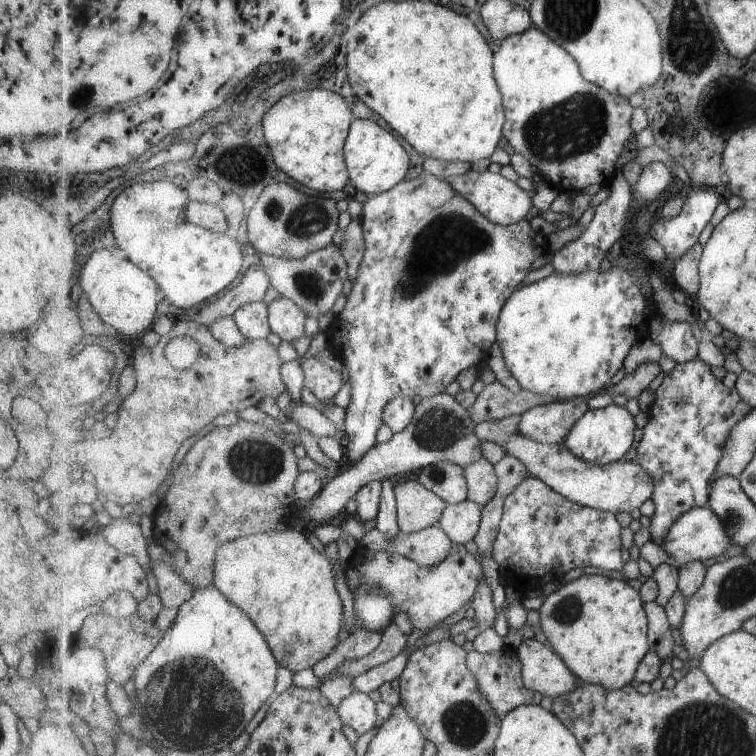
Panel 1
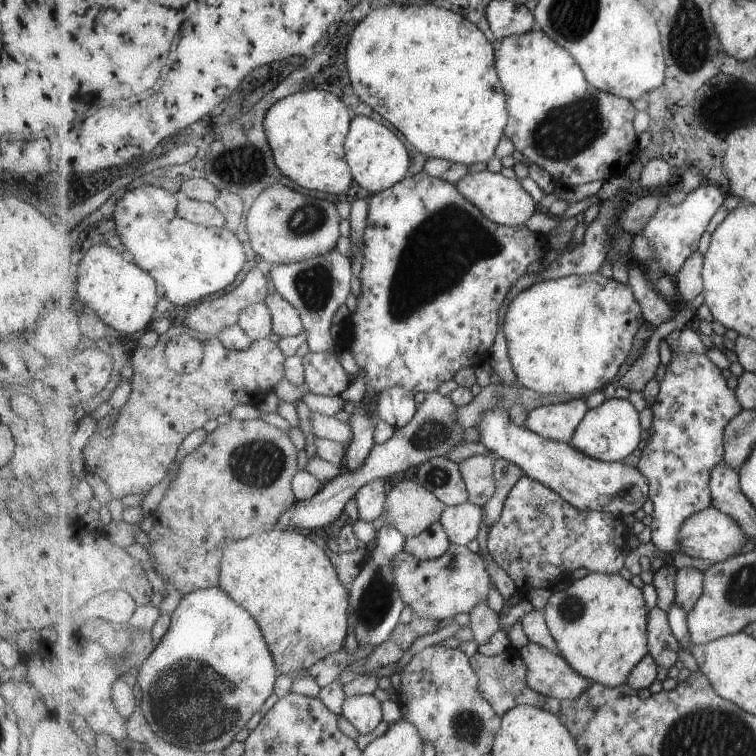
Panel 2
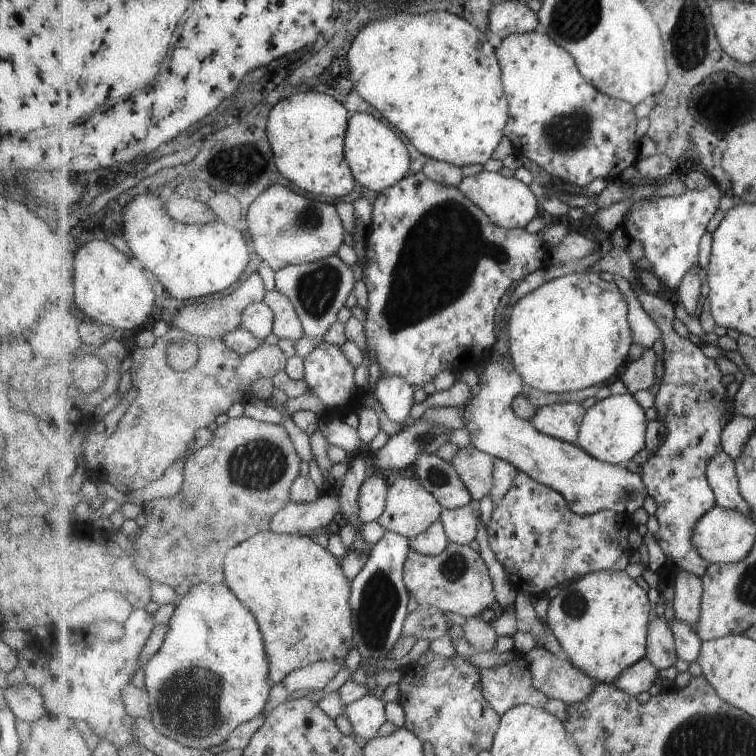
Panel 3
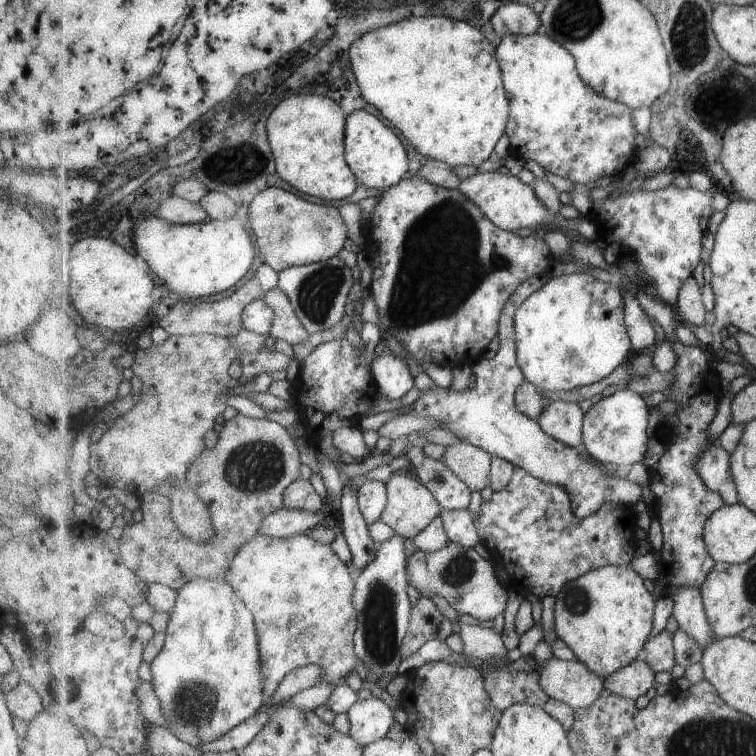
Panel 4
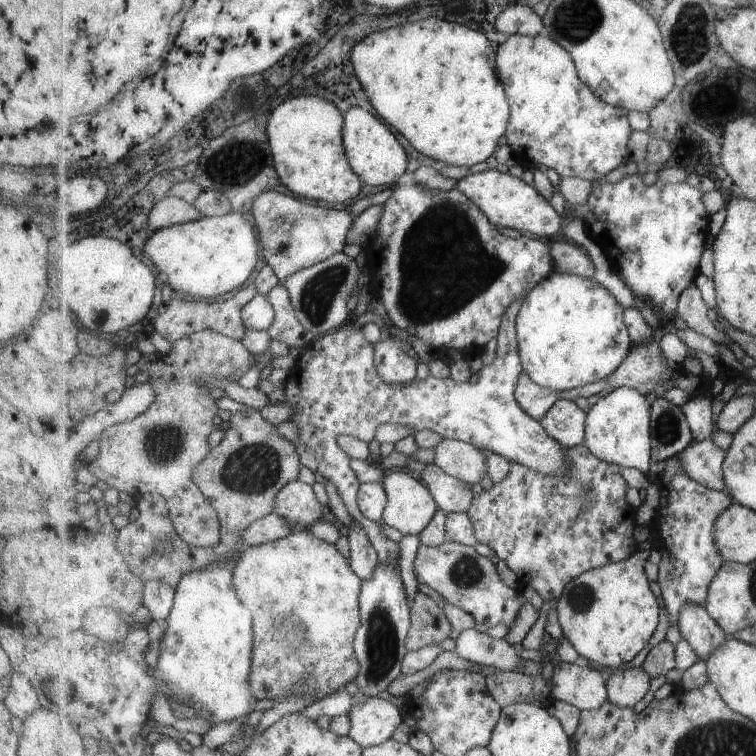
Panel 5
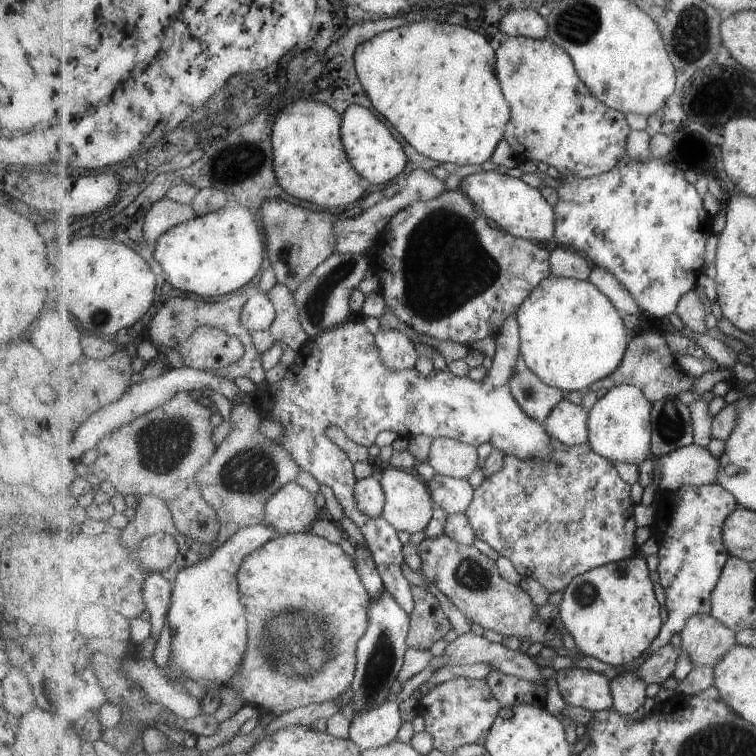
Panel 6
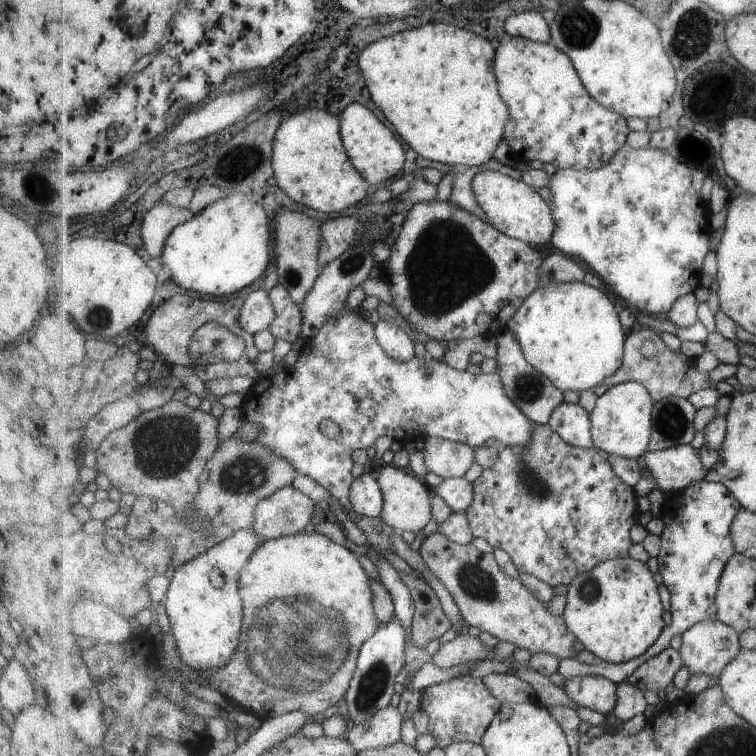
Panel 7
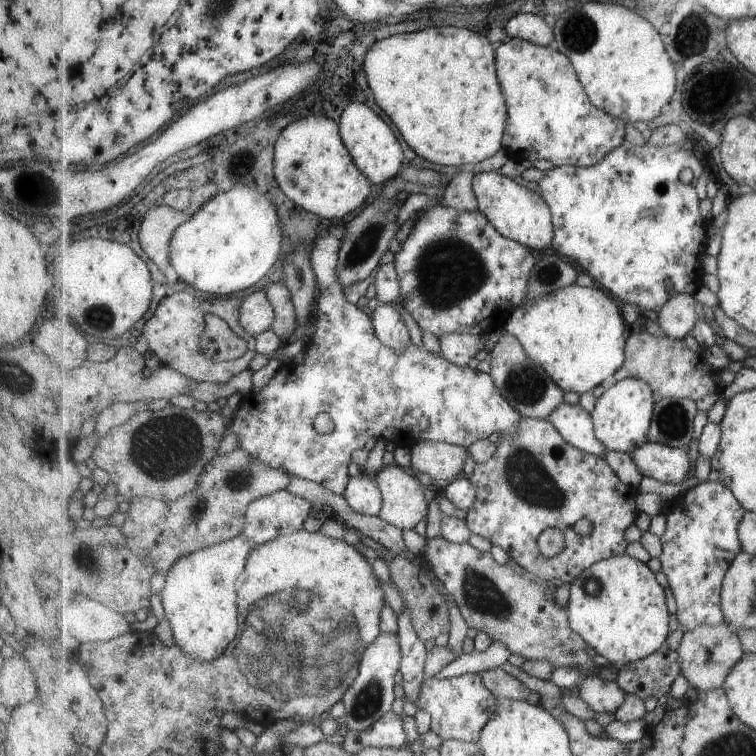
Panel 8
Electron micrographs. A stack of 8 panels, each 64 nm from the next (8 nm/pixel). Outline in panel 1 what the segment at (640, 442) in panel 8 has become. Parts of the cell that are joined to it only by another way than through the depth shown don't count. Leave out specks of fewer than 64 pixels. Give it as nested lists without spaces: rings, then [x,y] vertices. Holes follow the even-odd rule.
[[[611,404],[603,409],[589,409],[570,430],[563,446],[588,463],[610,465],[623,460],[637,439],[639,429],[631,412]]]

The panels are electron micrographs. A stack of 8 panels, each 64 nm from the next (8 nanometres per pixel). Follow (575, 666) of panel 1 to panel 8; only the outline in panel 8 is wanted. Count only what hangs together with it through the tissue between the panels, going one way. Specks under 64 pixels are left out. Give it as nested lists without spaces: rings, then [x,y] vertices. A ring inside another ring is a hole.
[[[621,555],[596,562],[572,583],[565,607],[571,628],[617,667],[657,652],[671,631],[671,614],[655,572],[639,559]]]

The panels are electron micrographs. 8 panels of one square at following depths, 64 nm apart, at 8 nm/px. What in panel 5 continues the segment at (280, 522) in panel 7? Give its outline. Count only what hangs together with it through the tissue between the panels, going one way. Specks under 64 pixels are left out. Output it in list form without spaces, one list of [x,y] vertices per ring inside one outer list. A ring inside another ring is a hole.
[[[297,480],[279,491],[273,513],[284,516],[295,532],[303,530],[305,526],[309,528],[322,518],[326,509],[319,502],[313,486]]]

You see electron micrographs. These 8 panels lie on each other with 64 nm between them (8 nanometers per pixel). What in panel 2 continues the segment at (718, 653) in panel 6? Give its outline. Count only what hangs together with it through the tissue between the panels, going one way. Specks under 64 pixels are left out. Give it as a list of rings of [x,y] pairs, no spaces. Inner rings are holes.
[[[681,567],[676,574],[676,602],[687,612],[704,591],[704,572],[694,567]]]

